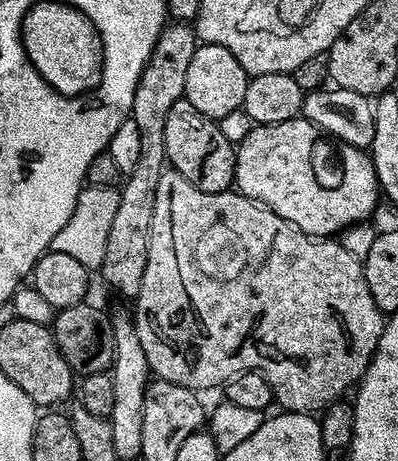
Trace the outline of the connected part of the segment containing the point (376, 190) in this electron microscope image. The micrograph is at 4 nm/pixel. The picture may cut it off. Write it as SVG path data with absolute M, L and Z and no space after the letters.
M304 116L290 119L286 123L273 125L253 124L252 130L235 146L235 188L257 205L272 209L282 219L298 227L311 237L327 237L349 229L351 225L367 222L376 209L376 200L381 200L380 178L376 176L376 165L365 150L346 145L325 135L317 125Z

